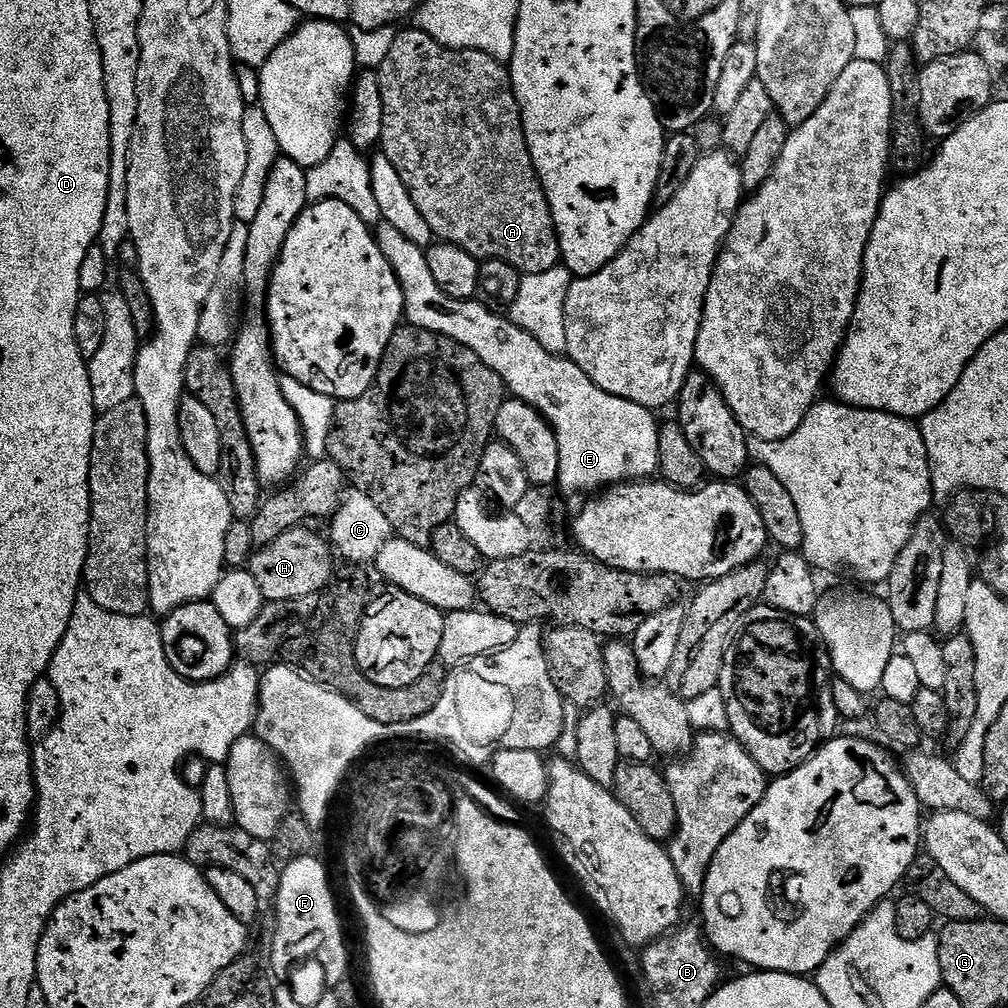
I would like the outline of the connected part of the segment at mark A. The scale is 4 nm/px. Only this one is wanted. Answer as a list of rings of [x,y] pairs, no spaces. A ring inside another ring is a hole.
[[[409,26],[405,32],[397,31],[394,46],[390,46],[390,54],[386,54],[386,62],[382,62],[378,75],[382,98],[382,138],[379,147],[382,149],[382,155],[390,158],[394,170],[398,170],[398,178],[402,178],[410,198],[414,198],[414,206],[418,206],[418,214],[426,218],[426,226],[430,226],[433,237],[437,241],[466,250],[466,254],[481,262],[504,260],[524,276],[542,274],[542,270],[557,267],[561,263],[561,258],[554,218],[550,214],[544,188],[536,177],[536,167],[532,164],[532,155],[524,133],[524,123],[520,117],[520,107],[512,92],[512,77],[509,69],[501,61],[490,58],[490,54],[482,54],[478,50],[443,48],[438,42],[434,42],[434,38],[430,38],[430,34],[415,26]]]

